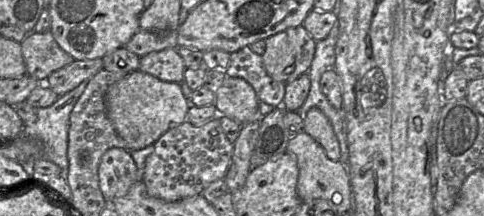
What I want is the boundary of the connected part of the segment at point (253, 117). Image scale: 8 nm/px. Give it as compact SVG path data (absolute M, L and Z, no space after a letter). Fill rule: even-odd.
M226 76L215 94L214 106L219 116L226 116L240 125L261 121L260 101L253 87L244 79Z

